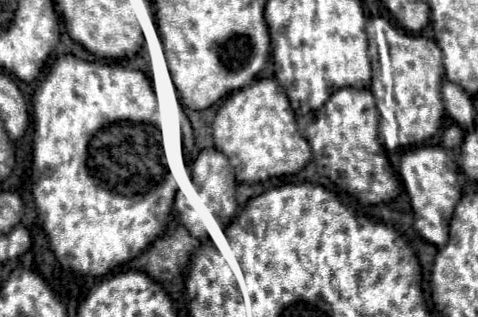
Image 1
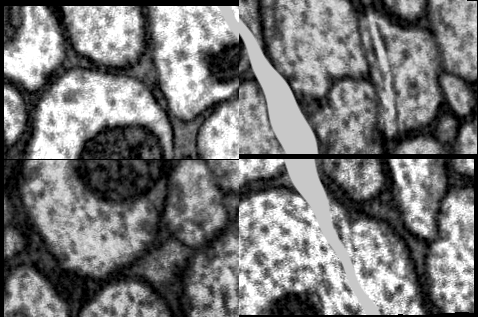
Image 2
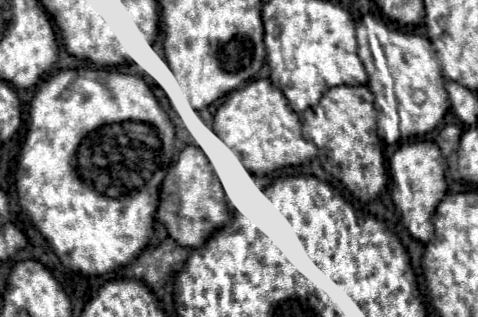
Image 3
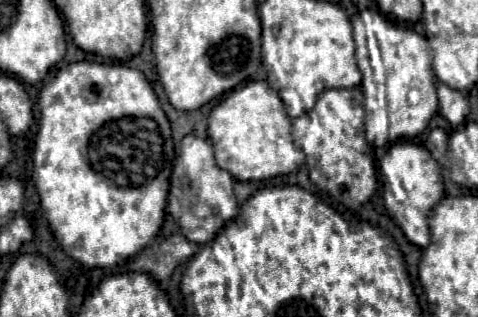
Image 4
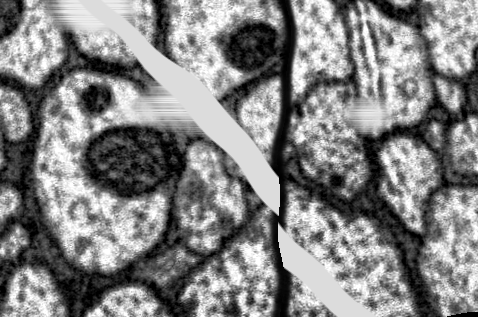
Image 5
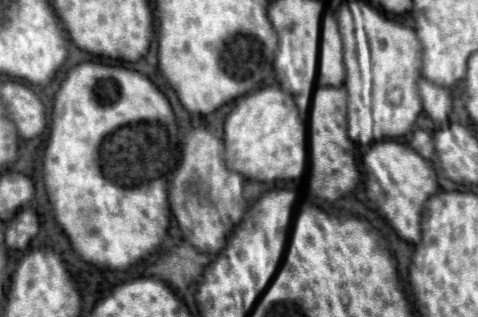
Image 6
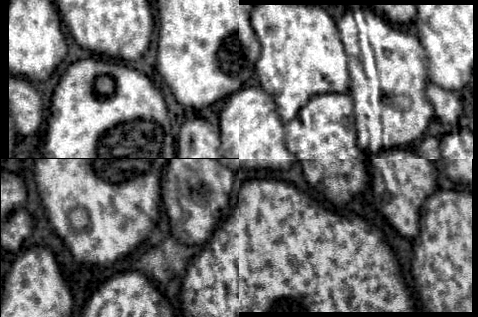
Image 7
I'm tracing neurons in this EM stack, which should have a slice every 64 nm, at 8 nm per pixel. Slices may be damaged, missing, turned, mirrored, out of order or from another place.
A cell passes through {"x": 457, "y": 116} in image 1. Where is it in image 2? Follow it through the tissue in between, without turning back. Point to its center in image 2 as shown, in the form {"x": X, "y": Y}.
{"x": 458, "y": 95}

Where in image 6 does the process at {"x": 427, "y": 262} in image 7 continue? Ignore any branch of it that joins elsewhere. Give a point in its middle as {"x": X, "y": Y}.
{"x": 470, "y": 280}

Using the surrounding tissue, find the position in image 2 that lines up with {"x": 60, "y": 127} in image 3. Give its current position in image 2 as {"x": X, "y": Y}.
{"x": 64, "y": 132}

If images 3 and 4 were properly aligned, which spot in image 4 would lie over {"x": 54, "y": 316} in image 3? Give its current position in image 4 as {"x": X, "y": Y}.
{"x": 52, "y": 314}

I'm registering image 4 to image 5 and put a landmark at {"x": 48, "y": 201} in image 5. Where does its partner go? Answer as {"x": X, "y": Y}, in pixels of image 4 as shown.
{"x": 50, "y": 193}

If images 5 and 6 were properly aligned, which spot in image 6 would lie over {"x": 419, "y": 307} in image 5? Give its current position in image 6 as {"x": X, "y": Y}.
{"x": 412, "y": 316}

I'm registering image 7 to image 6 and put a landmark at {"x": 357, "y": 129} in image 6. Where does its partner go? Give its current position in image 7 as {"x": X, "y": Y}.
{"x": 366, "y": 136}

